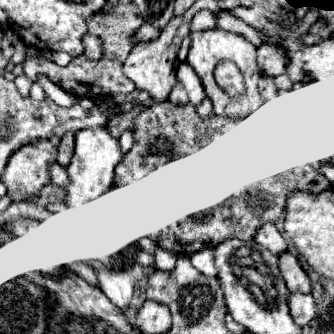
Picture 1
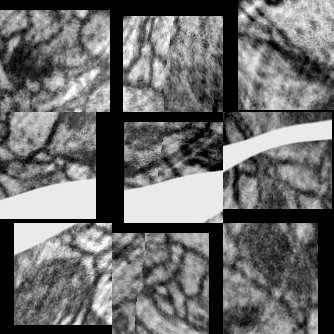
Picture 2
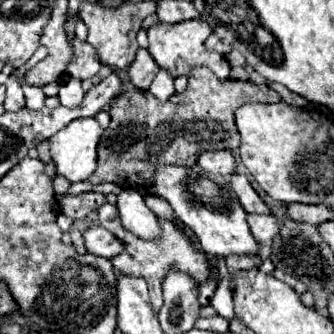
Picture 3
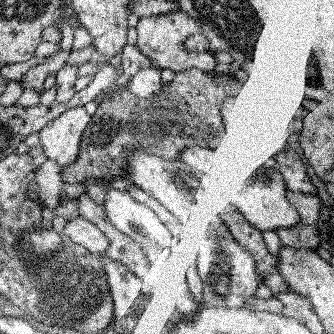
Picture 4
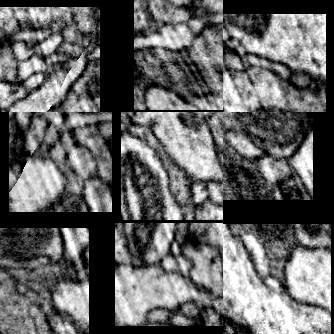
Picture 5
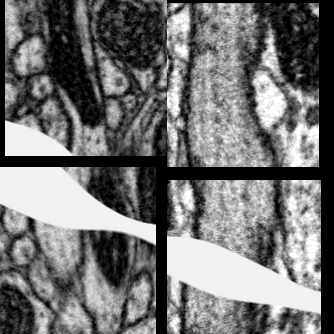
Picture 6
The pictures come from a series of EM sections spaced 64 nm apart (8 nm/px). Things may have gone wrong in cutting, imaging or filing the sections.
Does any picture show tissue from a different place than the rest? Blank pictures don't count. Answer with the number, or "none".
6

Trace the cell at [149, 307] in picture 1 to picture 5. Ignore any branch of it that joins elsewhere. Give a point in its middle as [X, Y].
[78, 159]

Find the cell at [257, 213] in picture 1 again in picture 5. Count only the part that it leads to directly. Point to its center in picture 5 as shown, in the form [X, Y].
[217, 65]

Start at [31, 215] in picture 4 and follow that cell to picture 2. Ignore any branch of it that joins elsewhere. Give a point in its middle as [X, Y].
[39, 301]

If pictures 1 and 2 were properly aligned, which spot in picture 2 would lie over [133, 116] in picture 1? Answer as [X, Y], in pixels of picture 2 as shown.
[80, 99]

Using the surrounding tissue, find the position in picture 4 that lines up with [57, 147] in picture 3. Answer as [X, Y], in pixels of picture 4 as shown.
[45, 141]

